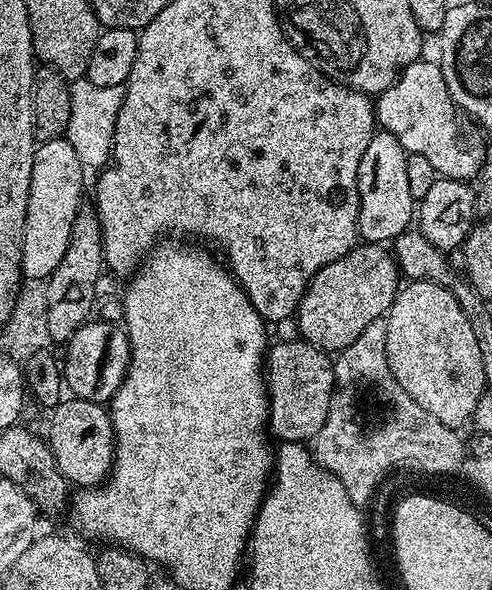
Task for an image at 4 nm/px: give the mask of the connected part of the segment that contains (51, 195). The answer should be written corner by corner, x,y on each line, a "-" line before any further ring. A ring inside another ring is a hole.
64,136
60,138
46,138
33,151
31,164
31,192
27,196
27,216
23,228
23,244
21,245
21,272
26,279
41,278
47,280
59,268
63,255
67,252
67,244
71,241
71,224
75,224
75,216
83,205
81,193
85,190
87,171
81,165
75,148

